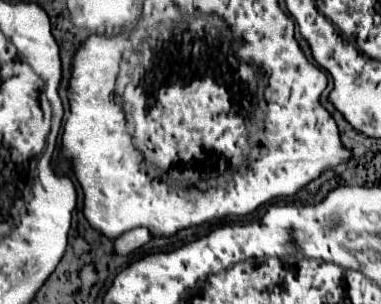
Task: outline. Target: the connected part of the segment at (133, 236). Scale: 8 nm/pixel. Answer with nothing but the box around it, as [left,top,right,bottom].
[113,227,151,255]

